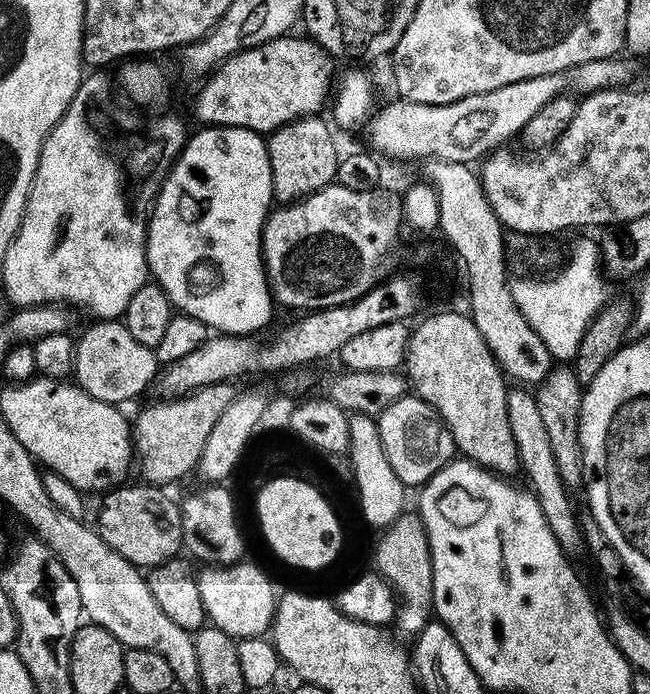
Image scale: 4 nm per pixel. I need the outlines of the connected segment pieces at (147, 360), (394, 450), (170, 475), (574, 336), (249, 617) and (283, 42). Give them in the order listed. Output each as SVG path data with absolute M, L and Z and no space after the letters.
M119 319L96 320L75 341L74 380L86 394L107 404L124 406L127 400L146 393L158 375L156 354L142 346Z
M405 394L397 401L391 402L386 410L382 410L379 416L375 417L375 422L382 438L382 450L386 450L386 462L390 462L390 470L394 470L394 474L398 474L400 481L409 489L416 490L427 484L430 478L434 478L434 474L452 463L457 455L456 443L444 419L415 394Z
M231 383L206 385L196 392L175 398L160 398L157 404L148 404L134 416L134 456L138 461L138 472L145 481L157 486L169 486L183 478L187 472L197 471L202 446L214 430L214 422L230 406L234 397Z
M580 239L572 250L570 262L562 268L563 266L555 273L556 278L513 279L509 283L509 288L514 295L514 302L518 303L518 308L522 311L522 316L547 344L553 359L566 362L578 353L582 336L597 313L607 303L610 295L604 282L605 277L600 271L597 241Z
M248 563L208 566L198 576L198 590L202 594L205 617L237 641L251 636L264 636L271 629L276 616L278 592L272 589L267 574L258 565Z
M295 34L280 35L272 39L268 43L259 44L258 47L245 48L240 52L236 52L234 55L224 60L201 84L202 88L199 90L196 100L194 102L194 114L200 120L199 123L213 126L213 127L229 127L229 128L244 128L250 129L252 132L257 132L260 135L266 136L277 129L290 123L290 121L299 120L306 116L319 115L320 110L327 105L332 85L334 80L331 80L331 76L334 72L334 66L336 66L333 57L329 56L327 52L317 42L309 37L294 36Z

